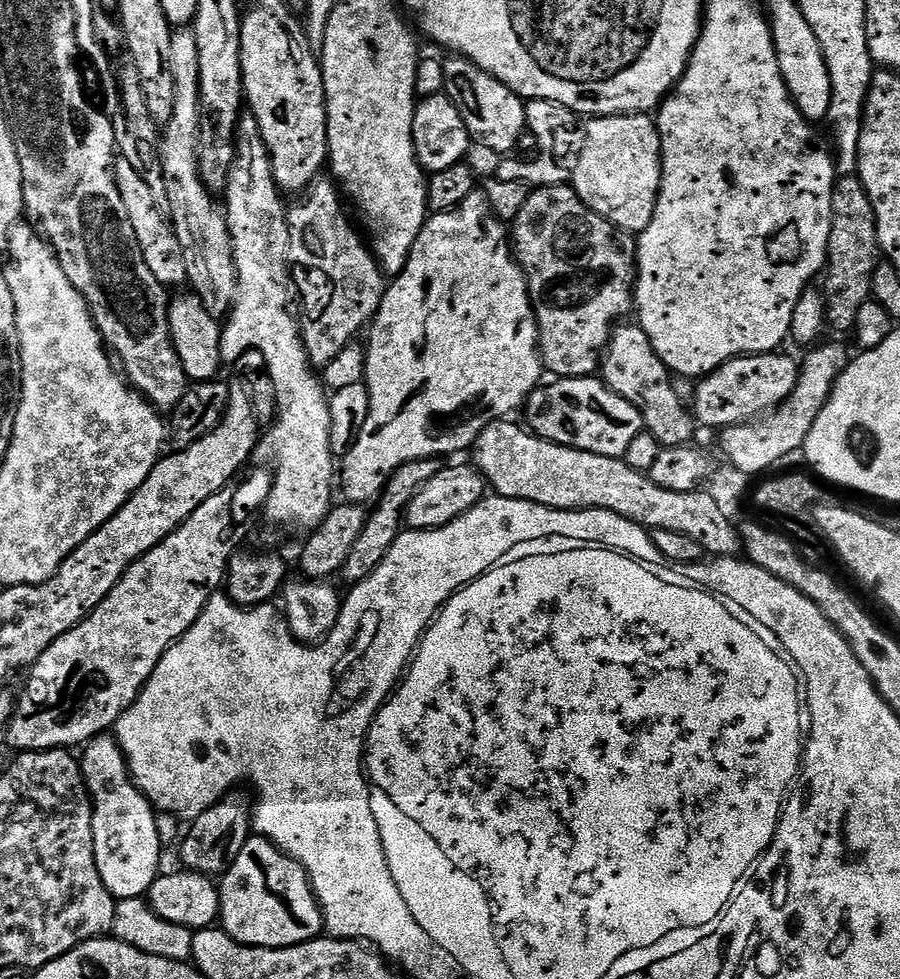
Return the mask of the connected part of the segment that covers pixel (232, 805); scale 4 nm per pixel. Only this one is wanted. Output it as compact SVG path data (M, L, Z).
M233 790L223 796L214 806L210 806L196 820L187 825L188 833L180 844L180 860L190 872L200 872L203 876L223 877L224 873L238 858L242 846L246 846L249 836L253 835L253 801L244 790Z

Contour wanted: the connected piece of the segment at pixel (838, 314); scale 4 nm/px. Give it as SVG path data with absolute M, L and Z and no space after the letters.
M859 175L839 177L832 191L832 243L830 245L830 272L832 268L832 296L830 292L830 328L836 332L851 333L856 326L858 310L869 303L872 294L872 275L881 259L876 215L870 198L864 193Z

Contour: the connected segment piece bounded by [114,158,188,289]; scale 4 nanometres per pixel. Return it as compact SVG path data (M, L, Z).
M123 158L117 159L114 165L116 185L126 206L126 214L130 214L130 226L134 226L134 238L138 238L138 246L142 250L142 258L146 258L146 266L158 282L169 289L176 288L188 280L188 264L184 261L184 248L180 245L181 233L172 229L170 221L164 217L160 204L156 201L156 192L144 181L143 171L130 166Z

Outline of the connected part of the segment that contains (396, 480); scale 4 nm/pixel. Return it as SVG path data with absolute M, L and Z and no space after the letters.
M431 458L406 462L402 466L398 466L398 470L394 470L394 474L388 479L387 488L375 501L374 507L371 509L373 512L367 513L362 526L362 534L358 534L358 539L354 541L354 546L346 557L342 577L344 576L348 586L360 584L367 576L374 574L374 570L378 570L378 566L386 558L386 554L390 554L390 546L394 546L400 533L405 531L404 511L406 506L410 506L410 498L414 498L414 494L420 487L426 482L430 482L430 478L434 478L434 474L438 474L438 470L442 470L445 466L443 459Z

